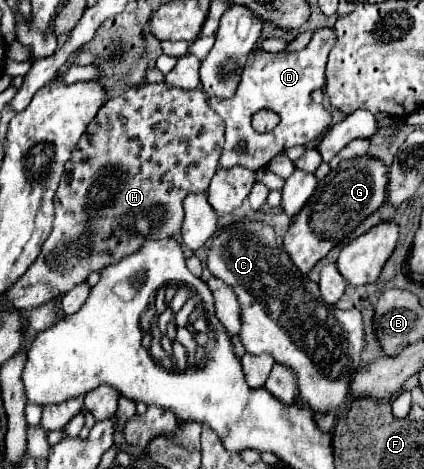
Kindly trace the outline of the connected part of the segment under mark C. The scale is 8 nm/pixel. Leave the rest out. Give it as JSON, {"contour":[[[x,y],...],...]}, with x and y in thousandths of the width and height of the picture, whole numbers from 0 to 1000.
{"contour":[[[559,465],[545,478],[526,478],[521,469],[512,499],[498,507],[488,571],[507,593],[535,601],[568,644],[573,699],[564,716],[578,746],[587,755],[630,751],[634,759],[644,759],[649,776],[691,789],[705,832],[700,853],[724,861],[738,878],[771,883],[781,874],[800,874],[823,853],[828,806],[837,802],[847,780],[856,780],[851,751],[861,746],[866,729],[847,661],[795,661],[790,652],[771,648],[752,623],[752,610],[733,601],[724,588],[710,593],[715,584],[705,584],[705,576],[686,567],[686,554],[649,516],[644,486],[616,473]]]}

